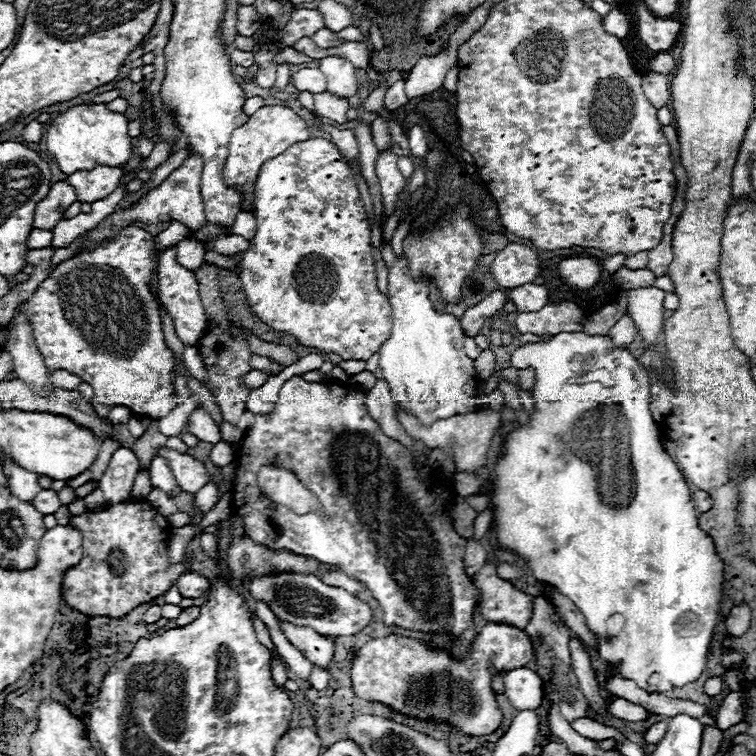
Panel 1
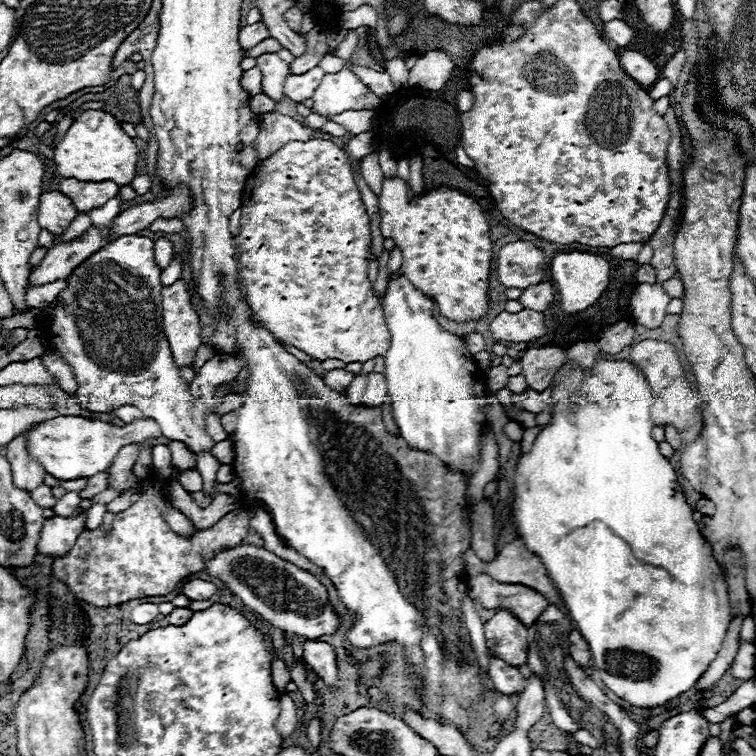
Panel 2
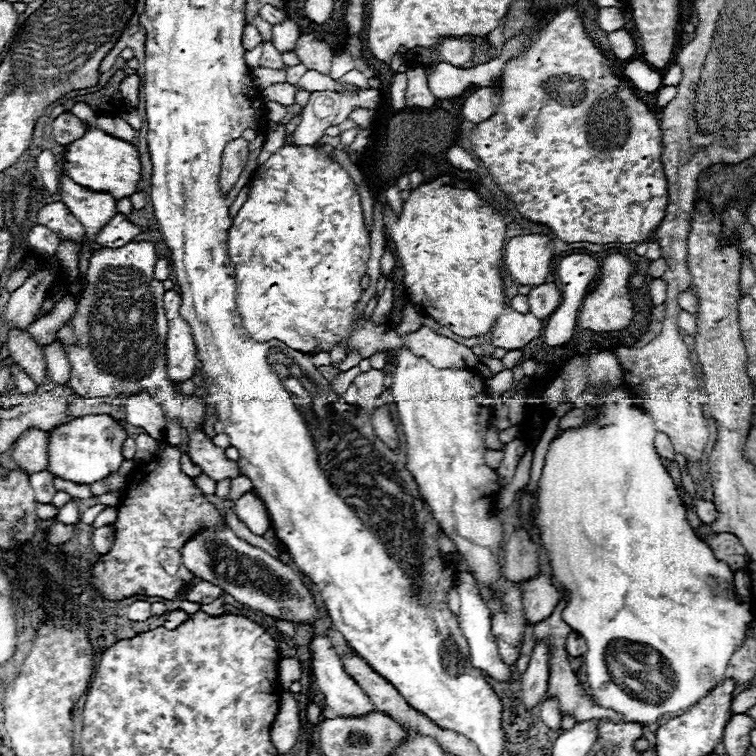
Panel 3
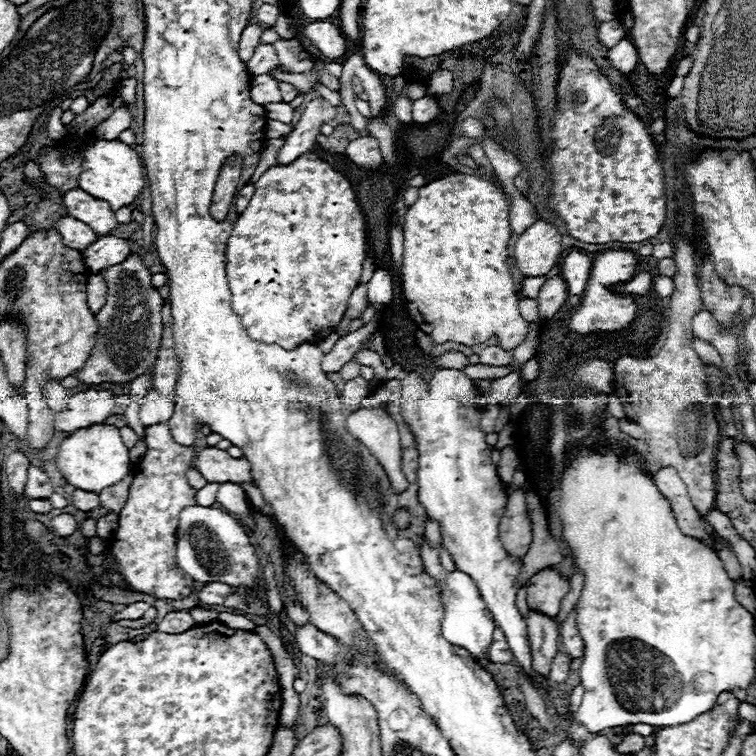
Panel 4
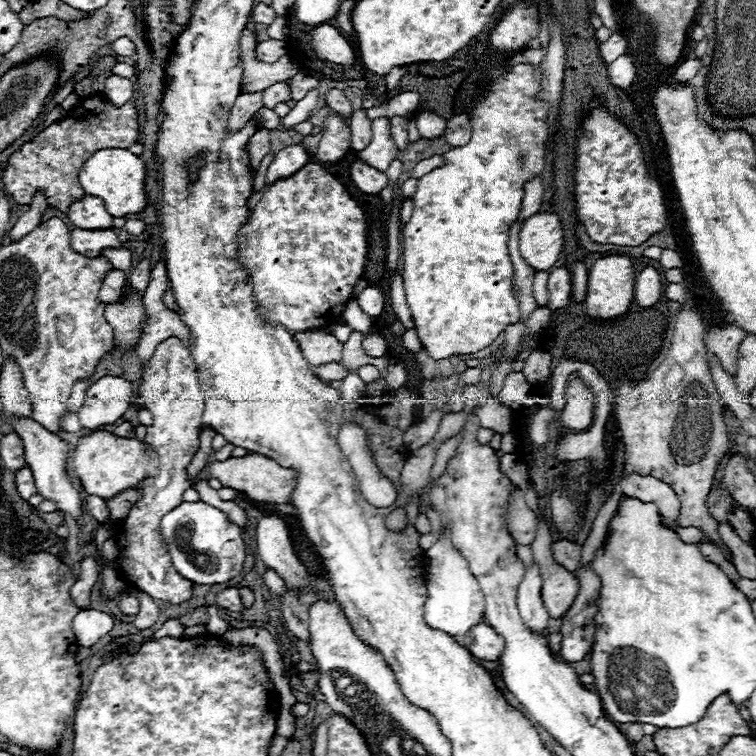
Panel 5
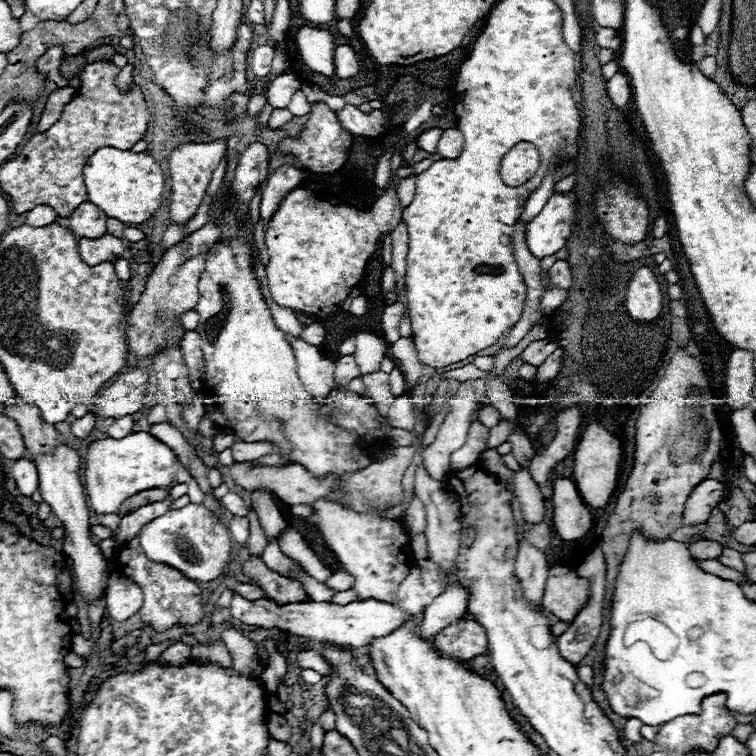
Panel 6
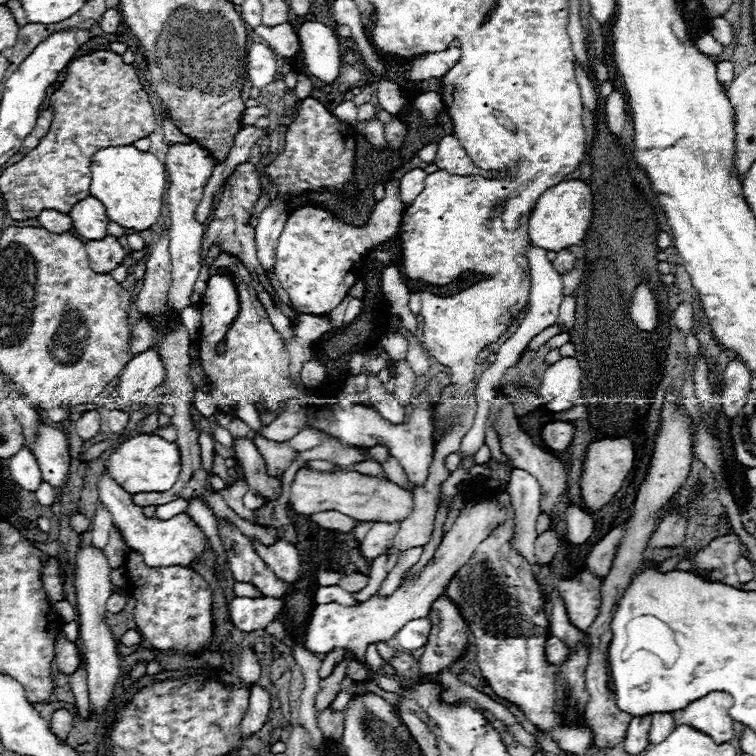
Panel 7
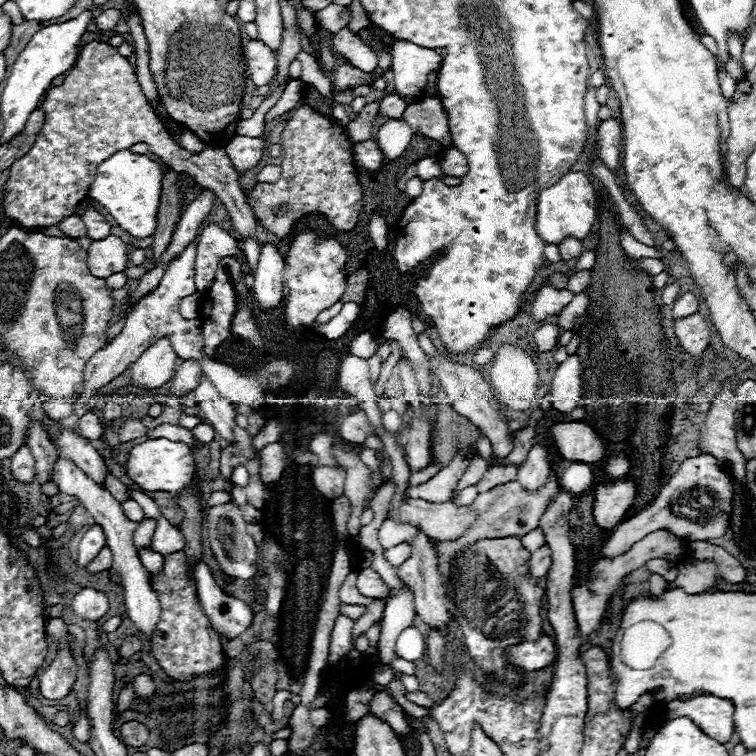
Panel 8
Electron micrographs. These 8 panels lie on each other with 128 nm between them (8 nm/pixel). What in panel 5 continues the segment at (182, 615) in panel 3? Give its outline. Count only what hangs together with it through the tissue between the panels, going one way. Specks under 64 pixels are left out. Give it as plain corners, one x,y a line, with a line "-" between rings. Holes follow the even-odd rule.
168,620
162,624
162,628
154,634
154,640
160,640
164,636
172,636
172,638
182,638
184,636
184,626
180,624
180,620

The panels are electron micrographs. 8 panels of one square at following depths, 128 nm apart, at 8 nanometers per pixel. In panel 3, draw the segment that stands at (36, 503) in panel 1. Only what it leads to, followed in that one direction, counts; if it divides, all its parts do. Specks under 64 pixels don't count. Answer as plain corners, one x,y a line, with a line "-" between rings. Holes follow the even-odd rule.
48,470
32,472
32,474
30,474
30,484
32,484
32,488
34,488
36,502
42,502
42,504
50,504
50,502
52,502
52,496
56,494
54,474
50,474

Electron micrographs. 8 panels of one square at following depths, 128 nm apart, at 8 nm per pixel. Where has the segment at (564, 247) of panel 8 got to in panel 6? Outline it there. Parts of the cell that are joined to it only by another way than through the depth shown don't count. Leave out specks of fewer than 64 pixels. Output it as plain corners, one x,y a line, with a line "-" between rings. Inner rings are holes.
556,260
554,266
550,268
550,280
556,288
570,288
572,284
572,272
570,272
570,264
566,260

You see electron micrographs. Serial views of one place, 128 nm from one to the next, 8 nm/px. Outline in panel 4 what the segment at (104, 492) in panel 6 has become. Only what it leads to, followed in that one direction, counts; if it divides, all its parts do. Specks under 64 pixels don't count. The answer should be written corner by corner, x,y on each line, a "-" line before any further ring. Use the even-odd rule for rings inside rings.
94,424
90,428
80,428
72,436
62,440
58,448
56,466
60,474
72,486
86,490
86,492
96,492
96,494
100,494
100,490
112,484
118,484
132,470
130,454
128,454
128,448
122,444
118,428
106,426
106,424

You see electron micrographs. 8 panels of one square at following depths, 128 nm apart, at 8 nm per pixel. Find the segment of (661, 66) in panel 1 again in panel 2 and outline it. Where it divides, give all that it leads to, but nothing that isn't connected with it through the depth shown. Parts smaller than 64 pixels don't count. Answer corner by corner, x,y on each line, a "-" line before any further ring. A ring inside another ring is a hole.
678,50
678,52
666,62
666,66
662,68
662,76
670,78
672,82
678,82
678,76
676,76
676,74
680,74
684,62
686,62
686,50

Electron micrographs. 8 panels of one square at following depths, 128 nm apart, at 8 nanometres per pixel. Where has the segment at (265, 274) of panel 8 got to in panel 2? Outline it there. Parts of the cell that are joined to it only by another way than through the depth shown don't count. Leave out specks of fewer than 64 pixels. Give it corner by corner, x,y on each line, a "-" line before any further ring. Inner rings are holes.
350,70
326,74
312,96
312,112
336,116
346,110
374,110
380,98

